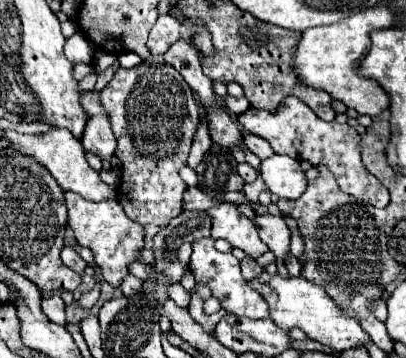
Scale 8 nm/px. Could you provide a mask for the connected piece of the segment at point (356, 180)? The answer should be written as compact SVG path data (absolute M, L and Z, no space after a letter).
M285 98L273 112L249 108L247 112L239 114L237 120L251 134L265 138L275 154L285 154L295 160L309 160L313 166L325 164L335 174L337 184L345 194L351 194L375 208L385 208L389 204L389 190L361 164L359 134L353 126L339 124L337 120L323 122L309 110L307 104L297 98Z

